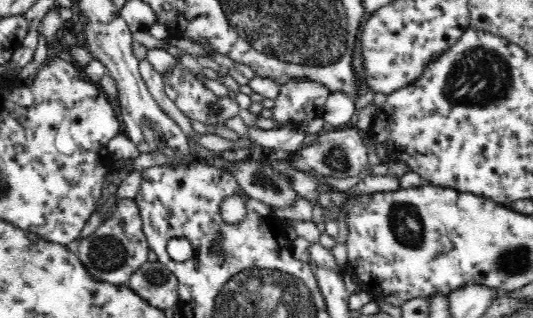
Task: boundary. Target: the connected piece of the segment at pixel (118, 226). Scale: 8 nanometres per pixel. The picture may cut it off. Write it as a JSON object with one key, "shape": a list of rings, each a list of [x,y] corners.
{"shape":[[[134,199],[118,202],[116,210],[89,237],[75,242],[74,251],[87,273],[99,282],[129,286],[131,276],[148,262],[150,246],[142,229],[142,216]]]}

